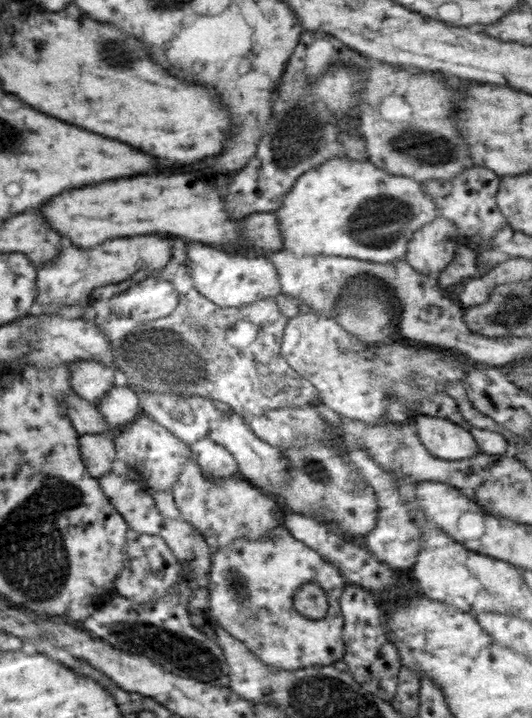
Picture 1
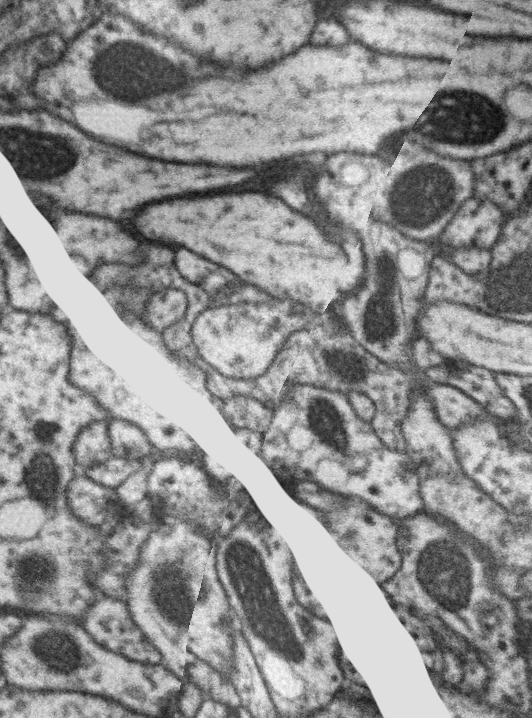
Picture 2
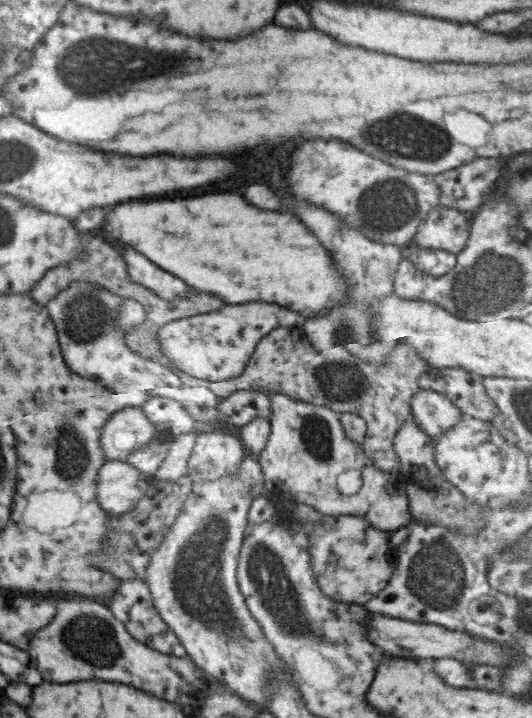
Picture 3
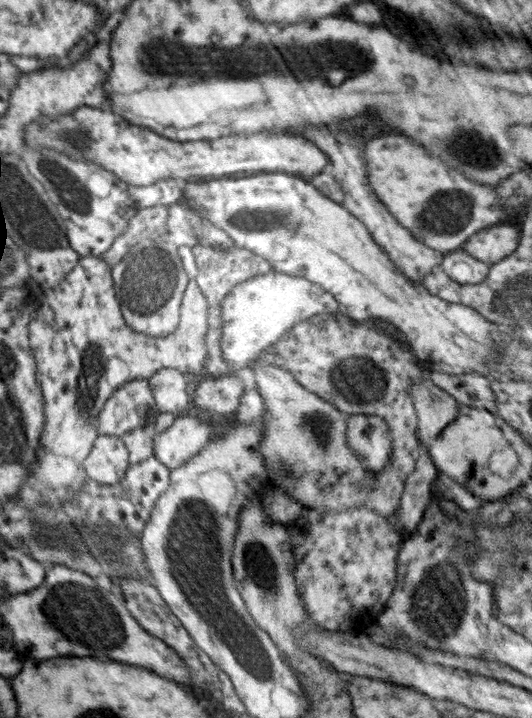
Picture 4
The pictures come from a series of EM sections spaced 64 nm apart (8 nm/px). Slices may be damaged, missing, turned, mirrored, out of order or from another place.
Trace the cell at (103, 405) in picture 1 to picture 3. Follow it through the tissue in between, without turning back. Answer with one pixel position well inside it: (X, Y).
(168, 416)

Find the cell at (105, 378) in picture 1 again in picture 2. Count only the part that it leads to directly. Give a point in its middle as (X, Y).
(92, 447)

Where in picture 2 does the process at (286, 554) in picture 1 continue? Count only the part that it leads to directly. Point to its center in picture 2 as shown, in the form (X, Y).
(297, 659)

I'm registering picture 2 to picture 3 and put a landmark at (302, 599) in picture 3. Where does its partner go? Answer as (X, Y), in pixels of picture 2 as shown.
(274, 599)

